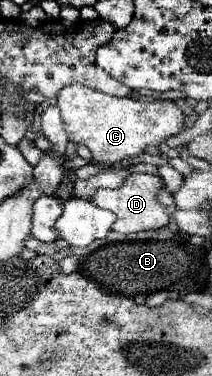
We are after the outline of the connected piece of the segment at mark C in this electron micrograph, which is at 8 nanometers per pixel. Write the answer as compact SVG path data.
M83 85L63 87L57 97L61 117L69 139L77 145L85 145L92 152L93 165L111 167L123 161L123 157L137 157L149 147L157 147L171 135L185 129L185 115L173 101L133 101L131 97L113 97L99 93Z

